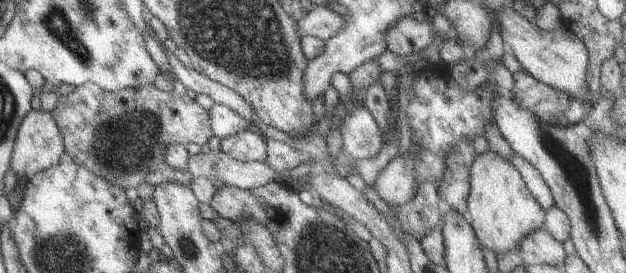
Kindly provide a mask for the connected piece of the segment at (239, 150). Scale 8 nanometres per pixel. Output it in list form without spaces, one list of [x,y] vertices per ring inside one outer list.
[[[245,129],[221,139],[221,151],[241,162],[263,161],[267,139],[257,129]]]

